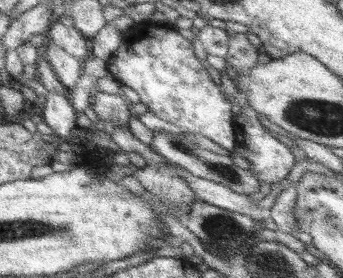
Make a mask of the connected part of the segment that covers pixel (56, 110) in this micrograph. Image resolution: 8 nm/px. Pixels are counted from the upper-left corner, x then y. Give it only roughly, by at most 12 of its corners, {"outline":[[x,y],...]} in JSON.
{"outline":[[55,93],[39,101],[43,123],[59,141],[75,127],[75,109]]}

